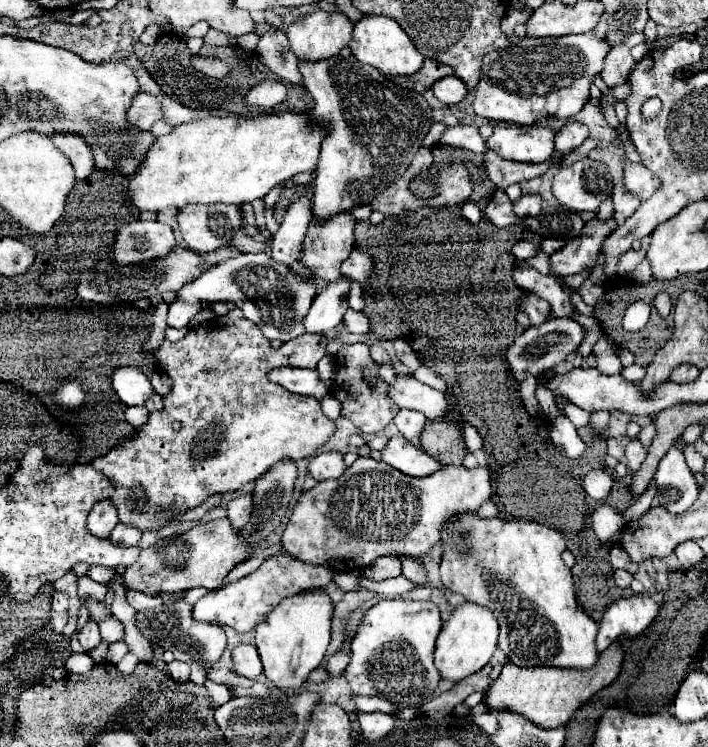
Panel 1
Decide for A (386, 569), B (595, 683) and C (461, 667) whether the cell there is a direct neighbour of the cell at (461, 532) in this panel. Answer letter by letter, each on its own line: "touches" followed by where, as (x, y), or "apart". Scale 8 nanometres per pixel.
A: apart
B: touches (556, 667)
C: touches (490, 613)

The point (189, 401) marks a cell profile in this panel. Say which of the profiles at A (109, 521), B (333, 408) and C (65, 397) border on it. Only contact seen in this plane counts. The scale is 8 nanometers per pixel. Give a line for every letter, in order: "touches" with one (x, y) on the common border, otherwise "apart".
A: touches (115, 508)
B: touches (324, 414)
C: apart

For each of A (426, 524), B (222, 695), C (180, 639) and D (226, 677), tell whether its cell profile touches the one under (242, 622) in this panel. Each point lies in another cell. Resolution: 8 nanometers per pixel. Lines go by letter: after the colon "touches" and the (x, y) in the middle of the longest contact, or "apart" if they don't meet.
A: touches (311, 563)
B: apart
C: touches (203, 622)
D: apart

